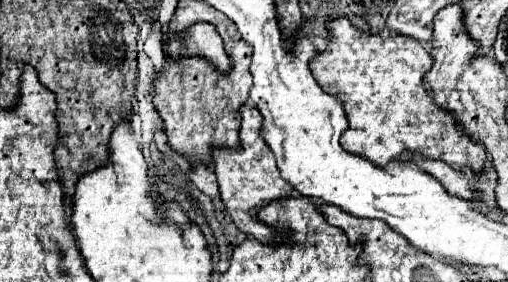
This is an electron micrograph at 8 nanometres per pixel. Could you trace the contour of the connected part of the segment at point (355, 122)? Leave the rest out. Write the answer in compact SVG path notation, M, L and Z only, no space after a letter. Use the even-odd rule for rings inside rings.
M341 16L331 22L331 44L315 56L311 72L319 86L343 100L349 128L341 136L341 146L367 158L375 166L385 166L401 154L421 154L423 158L443 160L449 166L479 174L485 166L483 144L473 144L459 132L451 114L441 110L423 88L423 74L431 68L431 54L421 42L409 36L391 34L387 38L355 30Z

